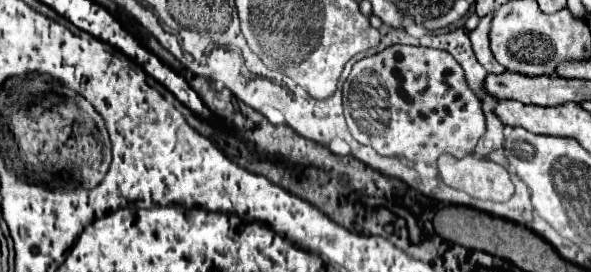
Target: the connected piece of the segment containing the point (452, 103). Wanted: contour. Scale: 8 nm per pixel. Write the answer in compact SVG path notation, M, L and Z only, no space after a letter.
M392 45L372 57L360 59L354 63L352 71L354 75L374 71L374 75L382 79L382 87L386 87L386 99L390 99L390 123L386 123L386 131L370 135L370 131L362 131L362 123L358 123L354 115L344 115L352 137L362 145L370 145L380 155L404 155L412 163L434 163L442 153L464 157L474 151L478 139L486 133L482 101L468 87L460 63L456 63L456 59L446 51L414 45Z

